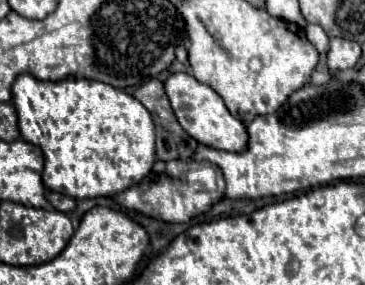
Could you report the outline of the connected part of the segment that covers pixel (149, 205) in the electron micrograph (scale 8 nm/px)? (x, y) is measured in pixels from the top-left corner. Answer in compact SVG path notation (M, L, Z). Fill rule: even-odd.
M194 159L186 162L180 160L169 162L156 160L154 166L152 166L152 170L150 170L150 174L146 176L146 180L138 182L134 188L128 188L126 192L120 192L116 196L118 204L122 204L124 208L130 208L130 210L138 210L138 212L142 212L146 216L164 220L164 222L189 222L193 217L198 216L198 214L208 212L218 200L222 200L226 182L224 182L224 176L222 176L219 168L212 165L216 169L216 190L206 190L200 182L194 182L194 184L188 186L184 182L184 178L186 178L186 174L188 174L188 170L190 170L190 166L194 162L197 161Z

